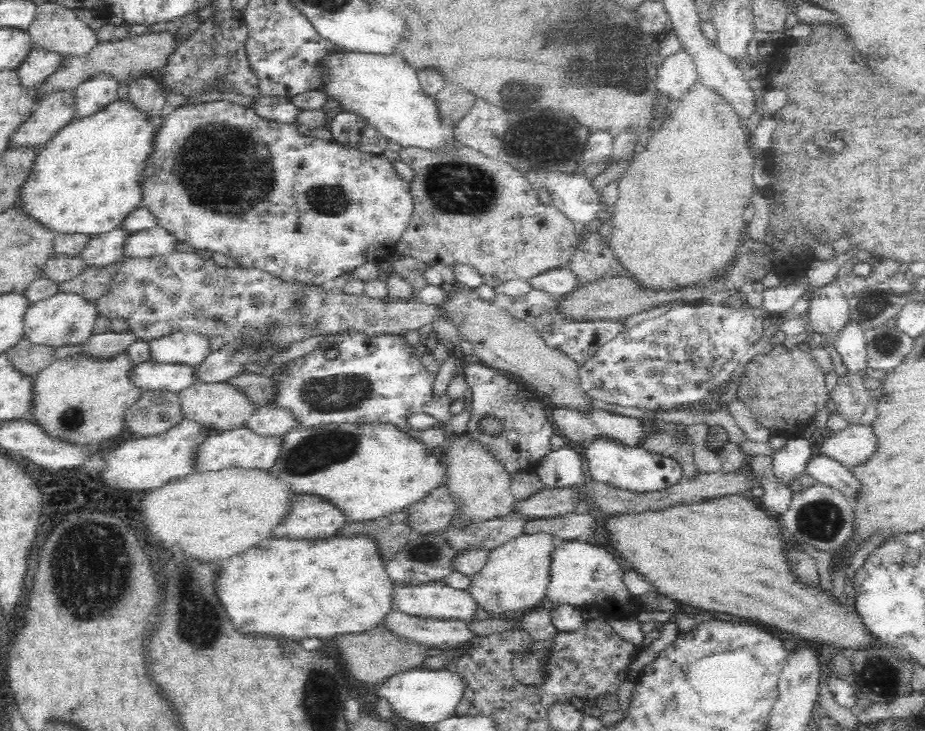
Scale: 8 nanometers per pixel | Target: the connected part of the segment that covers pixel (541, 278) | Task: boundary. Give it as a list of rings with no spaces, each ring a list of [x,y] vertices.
[[[568,267],[543,272],[531,278],[529,283],[533,288],[560,298],[581,286],[578,277]]]

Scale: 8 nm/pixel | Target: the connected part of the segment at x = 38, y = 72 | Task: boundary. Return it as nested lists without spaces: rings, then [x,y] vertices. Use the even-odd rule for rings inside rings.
[[[34,47],[28,57],[17,69],[24,88],[38,88],[43,82],[58,71],[64,58],[56,52]]]

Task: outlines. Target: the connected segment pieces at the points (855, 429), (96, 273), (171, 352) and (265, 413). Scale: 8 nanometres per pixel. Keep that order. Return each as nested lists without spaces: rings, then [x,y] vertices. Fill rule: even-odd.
[[[848,424],[839,433],[828,435],[816,444],[815,453],[825,455],[852,470],[872,460],[879,447],[871,425]]]
[[[122,256],[116,263],[110,265],[87,266],[76,278],[59,283],[59,291],[75,292],[88,300],[96,301],[108,294],[115,274],[123,264],[128,262],[128,259]]]
[[[173,332],[149,343],[150,358],[168,364],[198,366],[211,352],[210,336],[199,332]]]
[[[270,403],[257,408],[245,426],[260,436],[284,436],[292,428],[298,427],[299,422],[287,408]]]

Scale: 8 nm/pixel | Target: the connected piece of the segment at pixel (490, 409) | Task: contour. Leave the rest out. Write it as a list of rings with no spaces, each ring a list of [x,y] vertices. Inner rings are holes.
[[[462,358],[459,371],[471,388],[473,398],[472,419],[467,423],[466,433],[472,440],[481,440],[482,444],[489,446],[496,460],[504,464],[508,475],[534,472],[540,466],[542,458],[553,450],[552,438],[555,430],[550,413],[551,405],[522,380],[473,359]],[[486,417],[500,421],[498,434],[487,434],[483,431],[481,420]]]

